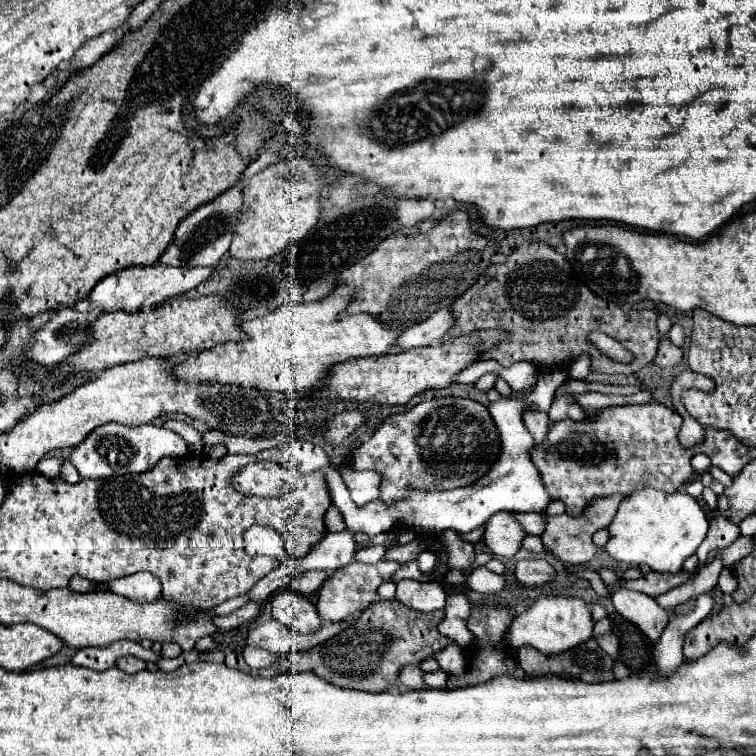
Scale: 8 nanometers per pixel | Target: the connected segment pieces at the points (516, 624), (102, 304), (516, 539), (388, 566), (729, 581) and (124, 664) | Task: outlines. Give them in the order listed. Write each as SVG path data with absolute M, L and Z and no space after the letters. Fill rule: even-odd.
M539 596L525 612L517 614L511 628L507 630L507 646L533 646L543 654L561 654L593 636L593 620L589 606L581 598L573 596Z
M139 266L139 268L125 268L119 270L107 278L103 278L101 282L97 282L97 286L91 290L89 298L93 302L95 308L99 308L101 312L139 312L139 308L143 306L155 306L161 304L169 298L175 298L179 294L189 292L191 288L199 286L201 282L205 282L211 276L213 268L173 268L173 266Z
M497 512L485 524L485 546L493 556L511 558L521 548L527 532L515 520L513 512Z
M379 560L377 564L363 564L363 562L351 562L339 570L335 570L321 586L319 596L317 596L317 612L321 614L323 620L331 622L341 622L349 616L355 616L357 612L365 610L365 606L373 604L377 600L377 588L385 580L391 578L391 574L399 568L397 562L391 560Z
M723 568L723 572L719 574L719 588L721 588L721 592L729 592L729 594L737 590L737 580L735 580L731 568Z
M123 656L115 664L117 664L117 668L121 668L127 674L135 674L135 672L145 670L145 662L139 660L139 658L135 658L135 656Z

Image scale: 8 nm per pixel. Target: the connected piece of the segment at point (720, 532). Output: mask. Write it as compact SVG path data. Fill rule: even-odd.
M719 510L711 512L707 538L703 540L703 544L701 544L699 550L697 550L700 563L699 569L707 564L711 550L723 550L723 548L731 546L731 544L739 538L739 534L741 534L741 532L739 532L739 526L737 526L737 524L731 524L731 520L725 520L725 516L719 514Z

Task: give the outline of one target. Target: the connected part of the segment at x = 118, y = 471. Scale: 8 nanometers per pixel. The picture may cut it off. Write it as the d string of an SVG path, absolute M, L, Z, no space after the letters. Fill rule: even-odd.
M105 424L95 428L71 454L73 466L79 470L81 478L109 478L109 476L121 476L121 474L143 474L151 470L161 458L181 458L187 454L185 440L155 424L143 424L143 426L123 426L123 424Z

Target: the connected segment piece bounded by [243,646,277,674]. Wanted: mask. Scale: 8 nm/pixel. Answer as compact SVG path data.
M245 646L245 650L243 650L243 658L245 658L245 662L249 664L249 668L257 674L259 668L271 666L271 662L273 662L277 656L271 654L271 652L267 652L267 650L261 650L261 648Z

